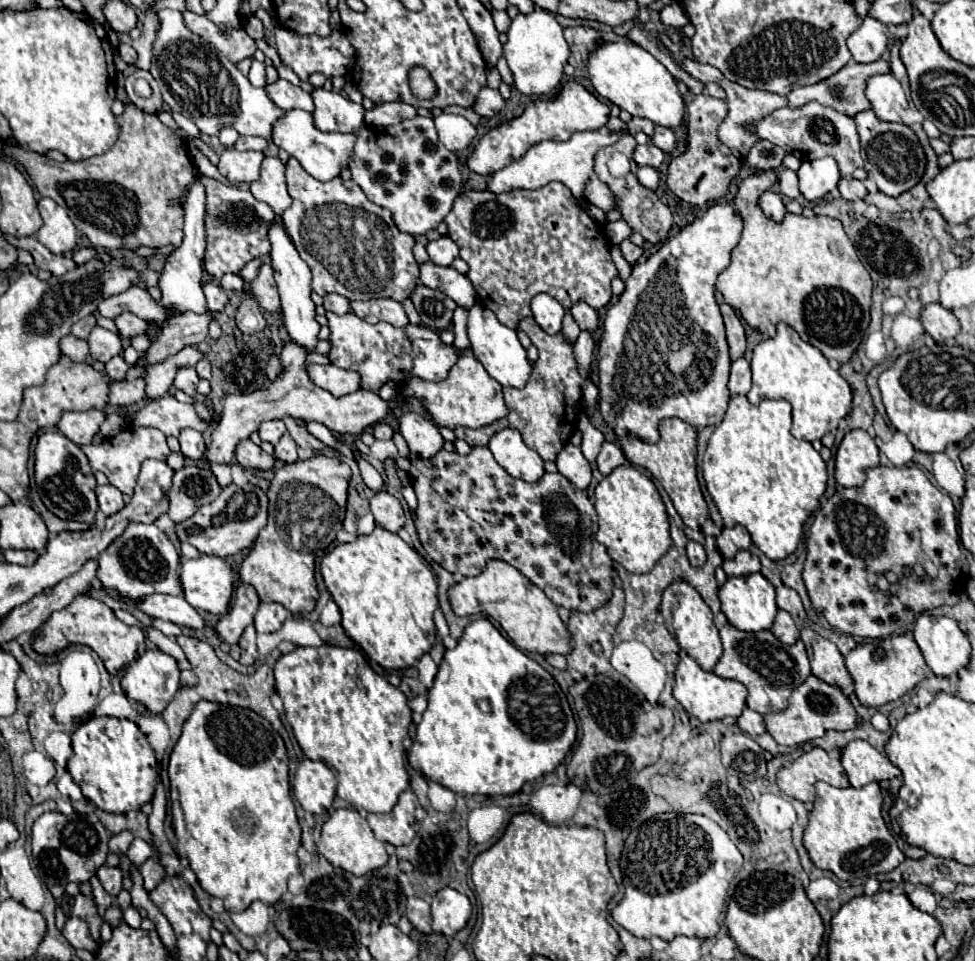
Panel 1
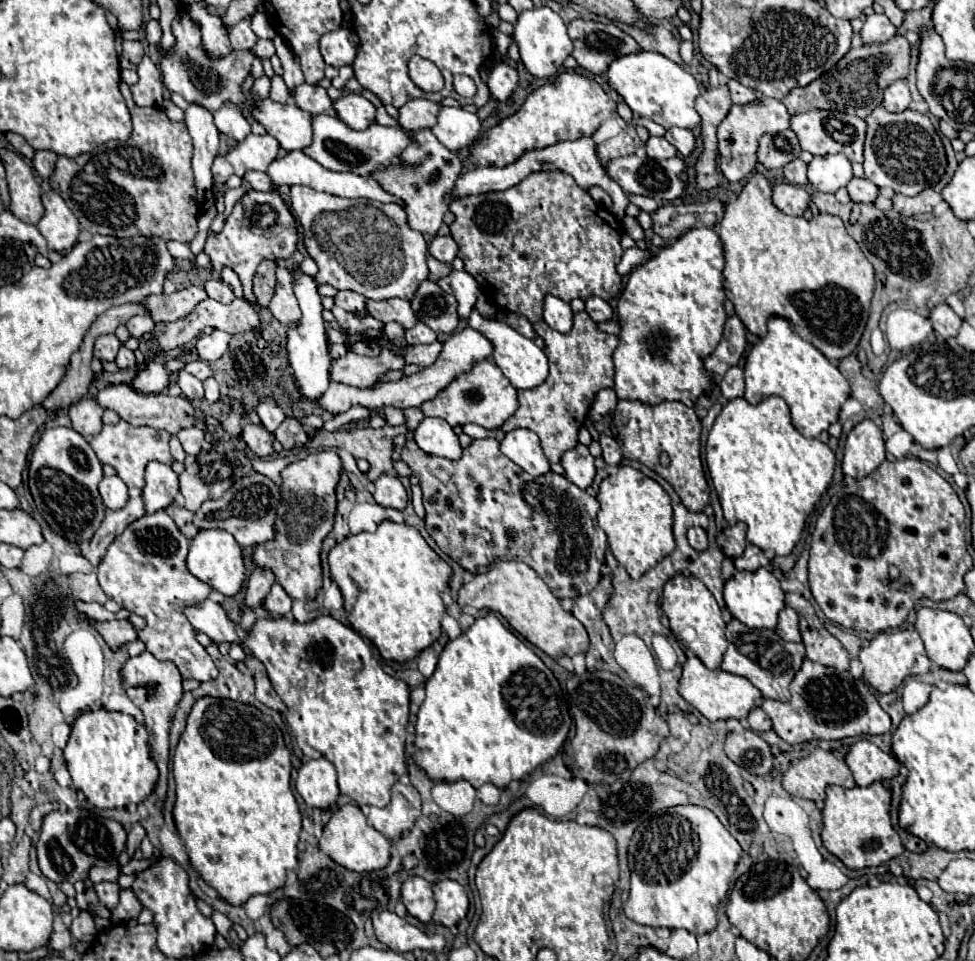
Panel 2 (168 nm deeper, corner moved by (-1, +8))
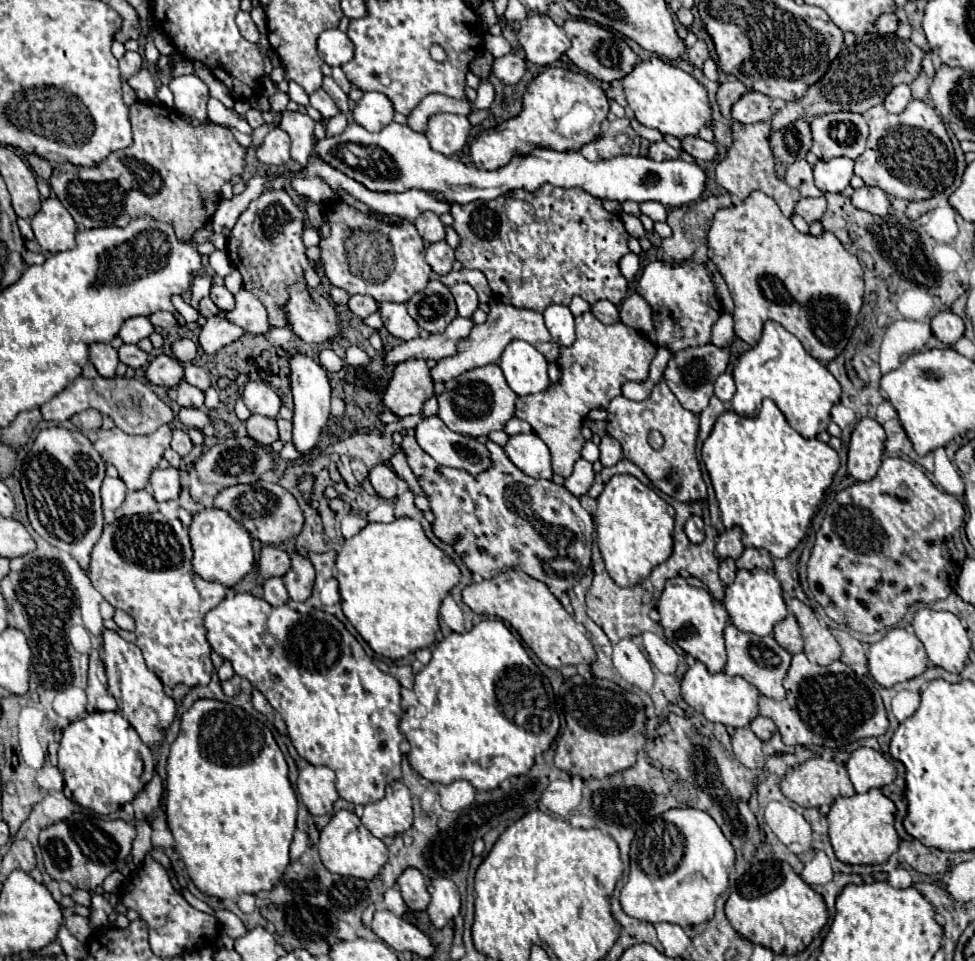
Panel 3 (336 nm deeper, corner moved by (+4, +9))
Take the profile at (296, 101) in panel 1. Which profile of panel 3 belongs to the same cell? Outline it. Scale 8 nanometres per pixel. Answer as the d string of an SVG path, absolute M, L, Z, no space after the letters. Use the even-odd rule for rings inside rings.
M324 90L312 94L312 96L310 96L310 104L312 104L312 108L316 108L326 120L332 118L332 116L336 116L336 114L340 112L340 108L334 104L334 100L332 100Z

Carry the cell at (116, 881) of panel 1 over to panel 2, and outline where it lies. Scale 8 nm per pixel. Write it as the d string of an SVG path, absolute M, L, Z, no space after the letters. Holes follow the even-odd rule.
M105 881L105 883L97 883L95 885L95 891L97 891L99 899L109 907L109 910L115 907L115 903L118 903L120 889L121 887L119 887L117 881L113 881L113 883Z

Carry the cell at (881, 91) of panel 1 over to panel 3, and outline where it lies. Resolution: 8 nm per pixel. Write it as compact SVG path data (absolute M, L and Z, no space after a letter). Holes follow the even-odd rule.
M898 84L898 86L886 96L884 106L886 106L888 112L892 112L892 114L900 114L900 112L908 106L910 100L912 100L912 96L910 96L910 88L908 88L908 84Z

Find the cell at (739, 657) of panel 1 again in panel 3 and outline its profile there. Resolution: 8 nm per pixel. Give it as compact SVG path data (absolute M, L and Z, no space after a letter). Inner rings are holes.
M728 624L724 636L726 636L726 652L728 652L728 662L726 662L724 672L728 676L742 676L746 682L756 686L760 690L760 694L764 694L768 698L782 700L786 696L782 680L790 668L792 656L784 648L780 648L772 636L762 638L762 636L746 634L746 632L740 632L734 624Z

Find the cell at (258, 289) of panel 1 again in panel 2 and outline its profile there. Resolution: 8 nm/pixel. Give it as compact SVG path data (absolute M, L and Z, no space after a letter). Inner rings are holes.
M277 267L275 277L277 285L275 285L275 295L269 303L269 311L277 321L293 325L293 321L301 317L301 311L297 309L297 299L293 297L293 285L291 285L293 279L289 277L289 271L285 267Z

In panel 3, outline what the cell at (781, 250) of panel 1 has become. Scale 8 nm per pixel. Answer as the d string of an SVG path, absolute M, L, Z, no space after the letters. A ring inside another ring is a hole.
M752 192L742 204L716 212L708 232L708 258L714 260L728 284L736 304L732 314L734 332L746 344L754 346L758 342L766 320L782 324L802 342L812 358L824 364L836 358L848 344L862 308L864 280L858 258L846 252L834 234L824 232L822 236L806 236L798 232L770 196L764 196L764 192Z

